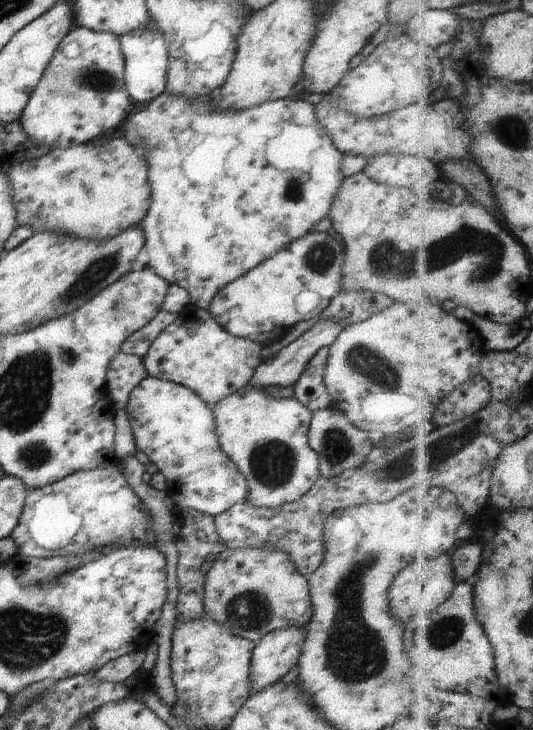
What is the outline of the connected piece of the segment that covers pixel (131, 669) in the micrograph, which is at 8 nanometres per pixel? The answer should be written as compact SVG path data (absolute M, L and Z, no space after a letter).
M136 651L107 662L91 676L92 683L122 683L127 678L140 672L145 659L145 651Z

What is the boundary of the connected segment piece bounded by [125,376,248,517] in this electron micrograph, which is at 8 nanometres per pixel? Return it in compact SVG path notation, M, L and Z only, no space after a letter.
M143 378L130 393L125 411L128 413L134 442L138 450L142 450L149 462L164 474L167 480L167 494L175 502L175 508L194 508L213 517L222 514L235 504L244 502L248 494L247 482L219 445L218 433L214 422L212 406L206 404L187 386L157 379Z

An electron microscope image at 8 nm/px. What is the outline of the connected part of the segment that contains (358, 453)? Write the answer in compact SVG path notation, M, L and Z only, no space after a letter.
M332 408L311 413L308 442L310 448L318 454L319 473L326 478L337 477L348 470L354 471L374 453L368 431L357 429L345 414Z

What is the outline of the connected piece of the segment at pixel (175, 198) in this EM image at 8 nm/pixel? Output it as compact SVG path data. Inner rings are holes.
M162 93L151 100L144 110L128 117L128 120L124 138L146 159L149 170L151 203L147 215L141 222L142 231L145 235L144 246L148 252L148 266L170 285L184 288L190 295L191 302L201 309L208 308L214 295L223 286L240 278L258 266L258 263L270 258L270 255L276 254L291 240L302 238L315 222L327 217L337 188L344 178L341 173L341 160L345 154L334 146L327 130L317 121L312 104L305 101L290 100L286 97L241 111L222 111L213 108L209 96L188 99L180 95ZM284 130L286 130L286 172L280 172L280 170L272 168L272 164L266 161L266 144L268 144L268 140L276 138Z

